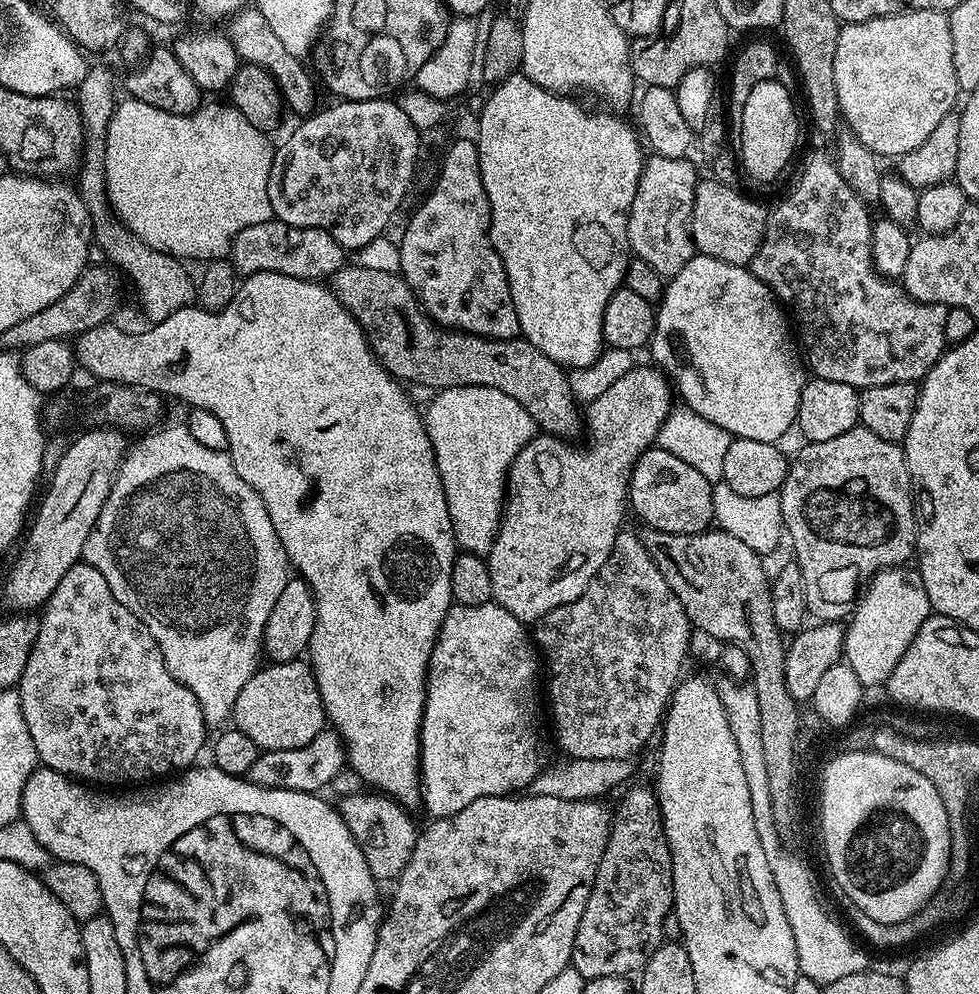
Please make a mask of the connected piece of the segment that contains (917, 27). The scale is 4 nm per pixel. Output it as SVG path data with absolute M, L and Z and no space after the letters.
M914 8L907 12L895 12L892 16L879 16L866 22L844 24L838 34L837 50L834 53L834 83L837 87L839 115L844 124L848 123L845 124L847 131L853 132L858 138L858 142L862 142L862 146L866 146L871 152L876 153L877 157L899 158L910 150L922 146L922 142L926 142L926 138L930 138L934 126L938 126L938 122L942 122L942 118L946 118L946 114L957 107L956 96L961 95L958 78L954 78L954 42L950 42L950 22L947 15L934 8Z

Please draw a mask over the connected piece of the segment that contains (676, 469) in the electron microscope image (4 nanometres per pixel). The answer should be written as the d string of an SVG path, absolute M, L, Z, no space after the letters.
M653 446L638 458L628 480L627 503L641 516L647 527L657 528L670 534L698 534L713 527L713 481L707 480L694 466L674 458L670 450Z

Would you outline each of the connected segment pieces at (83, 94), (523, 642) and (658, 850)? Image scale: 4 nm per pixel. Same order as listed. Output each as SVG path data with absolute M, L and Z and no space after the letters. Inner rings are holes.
M102 64L91 65L88 69L86 78L77 85L76 107L80 112L80 120L85 124L88 130L88 140L86 136L86 145L82 152L81 166L78 170L78 182L76 189L83 199L83 204L87 206L91 215L93 225L93 241L95 245L106 254L107 258L117 269L122 268L131 278L140 300L140 306L149 319L148 322L153 325L162 322L163 318L168 318L174 314L175 310L189 307L195 301L195 283L193 277L190 278L185 268L182 266L183 261L179 257L168 255L162 251L156 251L152 247L146 246L141 240L133 238L131 232L118 220L114 219L111 208L108 205L108 195L105 192L105 134L108 132L109 120L113 116L113 110L118 100L114 98L114 74Z
M453 603L448 609L446 618L440 627L432 657L428 663L428 685L424 699L424 713L420 727L420 783L422 785L422 808L429 812L429 817L439 818L458 814L458 810L470 806L474 798L487 796L510 796L527 789L532 785L542 769L540 763L540 716L536 713L536 687L542 684L542 660L538 648L530 639L529 629L510 610L498 603L483 604L482 606L466 606Z
M651 787L632 788L620 800L620 805L611 813L612 829L586 902L582 918L578 922L578 934L574 938L571 968L578 970L582 978L606 978L607 976L631 977L639 973L644 963L664 940L662 920L673 911L672 902L672 859L670 846L666 842L664 823L660 817L660 804Z

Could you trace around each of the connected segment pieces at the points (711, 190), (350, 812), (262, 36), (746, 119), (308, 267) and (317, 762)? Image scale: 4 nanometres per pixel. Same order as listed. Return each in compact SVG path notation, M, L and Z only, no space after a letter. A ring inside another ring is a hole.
M713 178L701 179L697 183L691 229L692 242L699 255L741 266L751 265L768 225L769 209L743 196L740 191L739 187L723 185Z
M361 790L349 796L339 797L338 811L354 842L358 842L366 858L366 866L370 866L370 874L377 882L392 882L399 878L410 862L410 854L414 854L418 835L418 827L416 828L415 822L408 817L409 809L400 801L379 791Z
M245 6L227 21L226 35L234 50L240 55L245 65L256 65L264 68L273 77L279 88L283 103L293 112L296 118L305 118L313 114L316 104L316 84L312 76L303 68L301 57L290 54L281 39L270 30L269 23L263 18L256 6Z
M777 78L758 82L758 86L750 90L750 98L746 98L746 106L742 110L742 130L738 134L738 160L743 171L748 171L756 180L778 179L796 152L800 120L796 117L796 104L782 80Z
M270 218L256 226L246 226L246 230L233 238L230 259L241 277L255 272L277 272L299 280L320 282L344 267L346 251L326 230L299 228Z
M325 730L310 738L310 742L306 742L306 746L301 748L261 751L260 757L254 761L254 766L250 766L246 779L248 783L263 788L320 794L331 785L334 776L345 768L344 739L335 730Z

